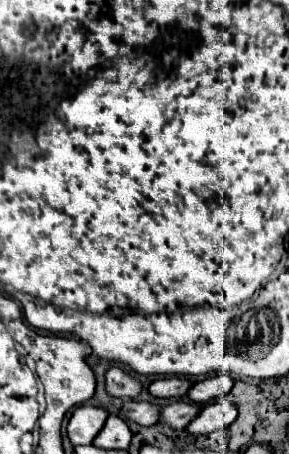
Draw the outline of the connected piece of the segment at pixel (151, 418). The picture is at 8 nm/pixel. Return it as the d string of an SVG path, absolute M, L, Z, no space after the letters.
M129 400L129 402L123 404L123 410L125 410L129 420L133 420L141 426L153 426L161 418L161 408L157 404L149 404L149 402Z

